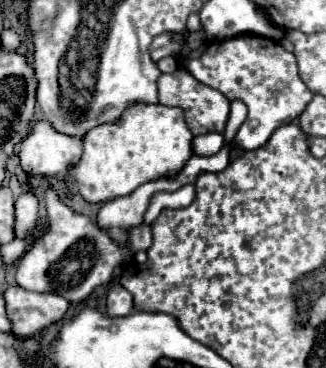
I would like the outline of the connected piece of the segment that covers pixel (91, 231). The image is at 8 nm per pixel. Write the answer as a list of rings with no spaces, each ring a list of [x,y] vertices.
[[[49,190],[47,192],[47,230],[35,240],[35,244],[25,252],[21,262],[17,264],[17,284],[25,290],[33,292],[53,292],[69,302],[79,302],[87,298],[97,286],[109,282],[113,270],[131,260],[139,250],[147,250],[151,246],[151,224],[139,224],[139,228],[131,228],[131,236],[127,236],[127,248],[115,244],[99,224],[95,224],[89,216],[79,214],[65,206],[59,196]]]

